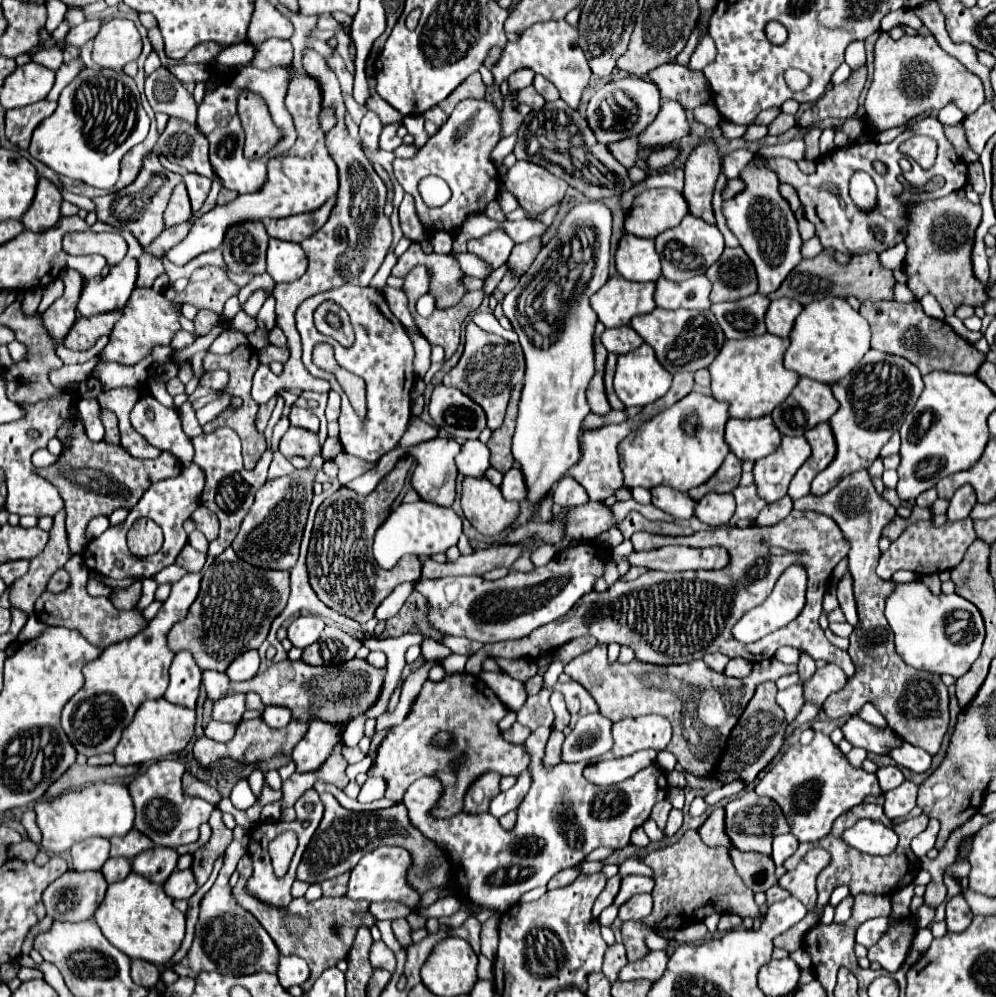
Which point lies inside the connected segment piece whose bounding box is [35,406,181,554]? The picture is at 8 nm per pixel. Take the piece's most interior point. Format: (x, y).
(93, 478)

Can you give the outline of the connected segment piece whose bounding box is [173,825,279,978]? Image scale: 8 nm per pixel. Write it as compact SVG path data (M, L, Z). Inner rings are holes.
M241 826L233 830L233 842L227 848L223 868L211 886L211 890L203 896L199 904L199 920L195 924L195 940L189 950L189 954L173 966L173 970L179 976L189 976L195 978L203 970L215 970L219 974L229 974L229 976L245 976L245 974L255 974L255 972L275 972L277 962L279 962L279 950L271 936L265 932L265 928L251 916L243 906L237 904L233 898L232 888L229 886L229 876L236 870L239 858L247 853L245 845L248 832Z

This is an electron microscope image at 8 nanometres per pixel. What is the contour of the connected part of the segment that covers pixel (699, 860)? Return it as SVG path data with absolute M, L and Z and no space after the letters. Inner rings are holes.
M695 830L685 832L685 836L667 848L653 850L647 854L645 864L653 868L655 872L655 888L653 888L653 900L655 908L651 916L639 920L639 922L623 922L621 934L623 934L623 944L617 942L615 946L609 946L605 952L605 962L603 962L603 974L609 980L617 980L619 970L629 962L639 960L649 952L645 946L645 936L649 932L659 932L659 930L679 930L683 926L689 926L693 922L701 922L705 916L711 912L737 912L739 916L759 916L759 908L753 900L753 892L743 884L739 874L735 872L735 866L731 864L729 850L719 846L719 848L709 848L703 844L699 834Z

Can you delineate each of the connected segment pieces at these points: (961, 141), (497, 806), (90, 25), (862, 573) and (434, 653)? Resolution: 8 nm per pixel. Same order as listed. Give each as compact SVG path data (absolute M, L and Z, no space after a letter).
M963 124L945 126L945 136L947 136L949 142L959 150L962 155L962 160L968 160L968 162L975 162L975 160L977 160L977 154L969 148L969 144L967 144L967 140L965 140Z
M525 770L523 776L517 778L517 784L515 784L511 790L501 792L501 794L497 794L497 796L491 800L491 804L489 804L489 814L493 814L495 818L501 818L503 814L507 814L507 812L511 812L511 810L517 810L519 804L521 804L521 800L523 800L523 796L525 796L527 790L529 790L529 784L531 784L531 776L529 776L529 770Z
M101 20L83 22L81 26L73 28L73 30L67 34L65 44L73 44L73 46L79 46L79 48L81 48L81 46L85 46L85 42L89 42L89 40L93 40L93 38L97 36L99 28L101 28Z
M859 470L845 476L835 488L831 488L823 496L807 494L795 500L793 508L813 510L833 518L851 544L847 558L849 558L849 572L853 576L857 610L859 610L859 624L851 634L851 646L849 646L849 656L855 664L855 676L847 680L843 690L831 694L825 700L825 704L821 706L823 712L829 718L853 716L857 710L861 710L863 704L871 702L883 714L889 728L893 728L897 736L935 756L949 728L947 686L941 682L939 674L911 668L895 652L893 636L883 614L885 598L891 594L893 584L883 582L875 571L879 561L877 544L881 538L881 530L893 520L895 508L883 496L877 494L867 470Z
M425 636L425 640L423 640L423 644L421 644L421 648L423 648L423 656L427 658L427 660L437 660L437 658L447 658L449 654L453 654L447 646L443 646L443 644L439 644L439 642L435 642L431 636Z

